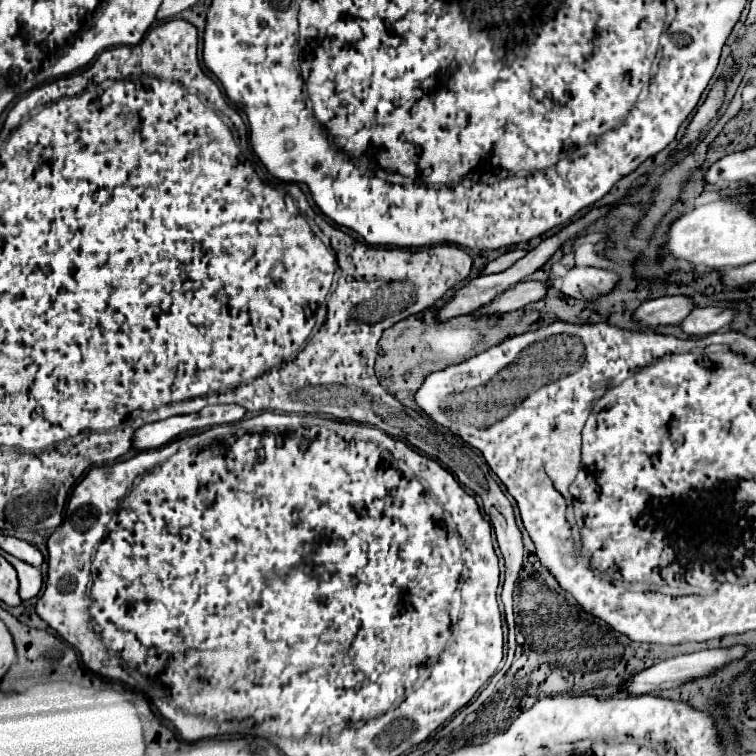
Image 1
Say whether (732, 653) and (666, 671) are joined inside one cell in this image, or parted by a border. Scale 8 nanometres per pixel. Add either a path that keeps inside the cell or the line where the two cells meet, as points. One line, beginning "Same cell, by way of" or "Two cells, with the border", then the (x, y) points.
Same cell, by way of (699, 665)

